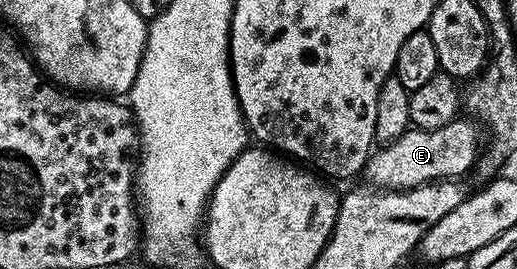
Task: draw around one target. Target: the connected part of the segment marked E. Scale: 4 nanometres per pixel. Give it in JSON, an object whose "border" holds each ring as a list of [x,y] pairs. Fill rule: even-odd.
{"border":[[[458,119],[438,129],[411,127],[390,145],[380,146],[370,153],[365,162],[363,177],[370,181],[366,181],[370,186],[385,191],[414,189],[426,185],[428,181],[464,178],[464,173],[476,166],[479,156],[476,128],[478,126],[469,119]]]}

